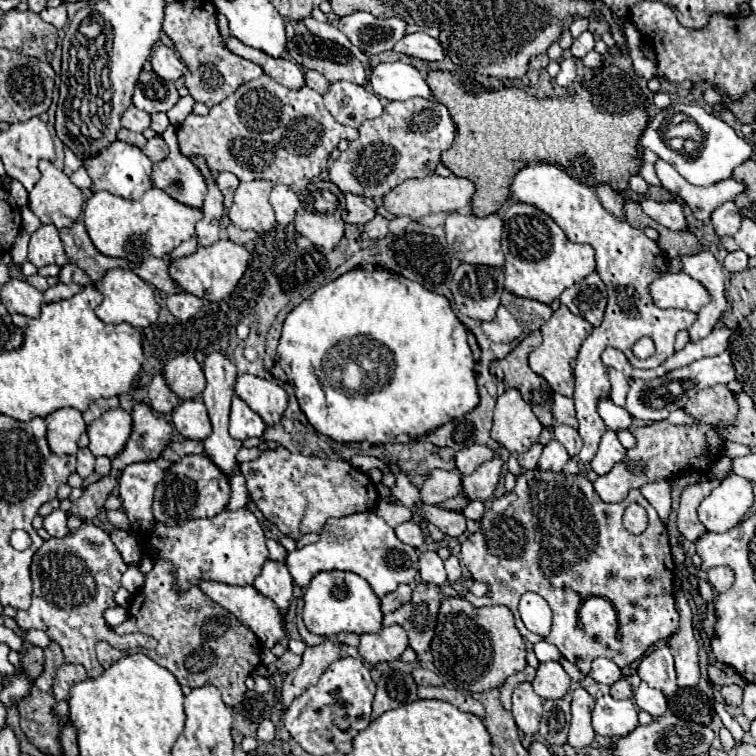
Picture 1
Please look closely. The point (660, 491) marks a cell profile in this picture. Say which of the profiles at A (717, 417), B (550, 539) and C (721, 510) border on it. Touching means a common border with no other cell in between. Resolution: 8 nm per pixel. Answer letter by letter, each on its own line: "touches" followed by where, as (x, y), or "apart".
A: touches (655, 481)
B: touches (652, 506)
C: apart

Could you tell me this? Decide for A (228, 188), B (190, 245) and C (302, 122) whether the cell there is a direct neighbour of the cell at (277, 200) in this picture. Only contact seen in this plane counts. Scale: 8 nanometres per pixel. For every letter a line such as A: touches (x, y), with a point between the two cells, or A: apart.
A: apart
B: apart
C: touches (287, 187)

